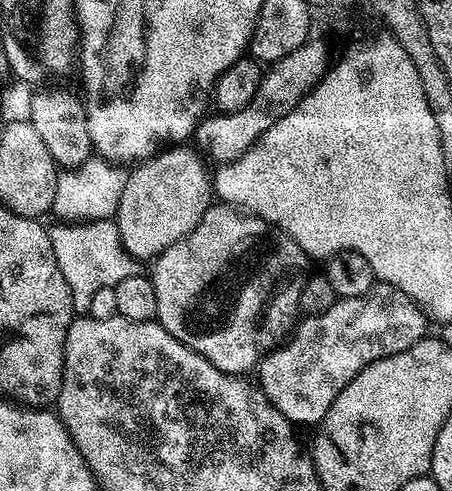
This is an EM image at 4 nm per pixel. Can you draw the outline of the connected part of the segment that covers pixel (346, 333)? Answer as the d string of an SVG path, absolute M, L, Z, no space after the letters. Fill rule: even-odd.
M387 285L377 286L375 289L369 291L367 295L360 295L356 299L337 298L333 307L326 309L326 313L322 313L321 315L309 315L301 318L299 322L295 324L290 338L281 343L275 351L270 352L269 355L264 356L264 358L260 360L258 364L258 372L260 371L258 386L260 390L264 392L264 396L269 399L293 425L301 425L300 423L313 423L313 425L319 425L323 423L326 413L330 409L330 405L334 405L334 397L338 397L340 390L343 389L359 371L366 369L366 365L370 365L382 357L390 357L394 353L402 353L402 349L410 349L410 345L414 345L419 339L425 338L426 331L424 331L424 326L427 325L429 316L426 314L426 311L426 316L424 316L424 311L425 308L415 299L412 299L406 293L402 293L397 287L389 287Z

